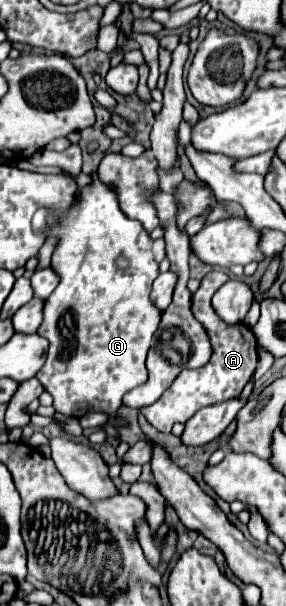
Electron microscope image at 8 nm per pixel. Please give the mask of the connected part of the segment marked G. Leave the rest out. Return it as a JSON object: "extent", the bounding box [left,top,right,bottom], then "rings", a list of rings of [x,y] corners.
{"extent":[37,174,161,416],"rings":[[[97,174],[91,176],[93,184],[83,188],[81,202],[73,204],[69,216],[49,230],[49,236],[57,236],[59,244],[53,252],[51,266],[61,276],[59,286],[45,300],[43,324],[39,334],[49,340],[47,360],[37,372],[43,388],[53,396],[53,408],[61,414],[73,416],[77,412],[105,412],[113,416],[123,404],[121,398],[145,384],[147,368],[145,358],[153,344],[153,334],[161,322],[161,310],[151,302],[151,284],[159,276],[159,264],[153,258],[153,240],[137,224],[129,220],[117,204],[117,196],[111,188],[105,188],[97,180]]]}

